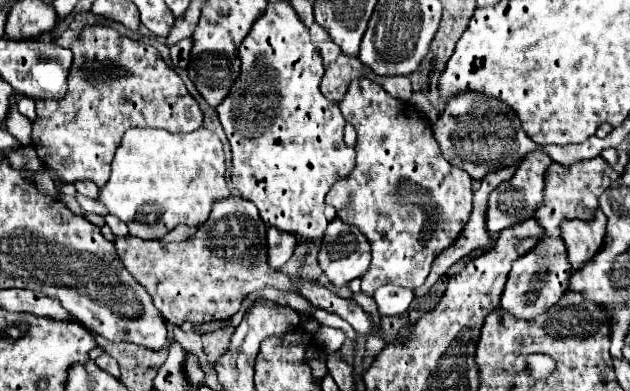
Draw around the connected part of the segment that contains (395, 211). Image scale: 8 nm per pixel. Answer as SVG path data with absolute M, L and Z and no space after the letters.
M358 78L350 84L344 100L338 104L348 124L356 128L356 168L344 180L338 180L326 194L326 202L336 208L342 222L356 226L372 246L372 262L362 276L362 292L374 294L378 286L396 284L404 288L418 288L430 274L432 262L438 252L446 250L458 238L472 212L472 178L448 164L434 138L432 126L412 116L410 108L392 98L382 86L368 78Z

